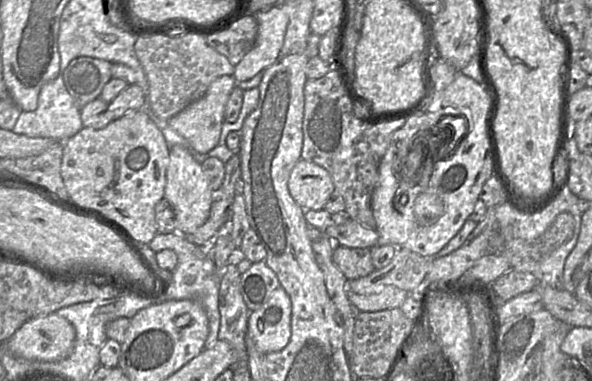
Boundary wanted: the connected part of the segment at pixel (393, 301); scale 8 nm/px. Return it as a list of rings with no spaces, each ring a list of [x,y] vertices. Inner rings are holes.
[[[387,285],[378,292],[364,295],[359,295],[348,290],[350,302],[357,311],[361,312],[399,309],[409,294],[407,291],[393,285]]]

